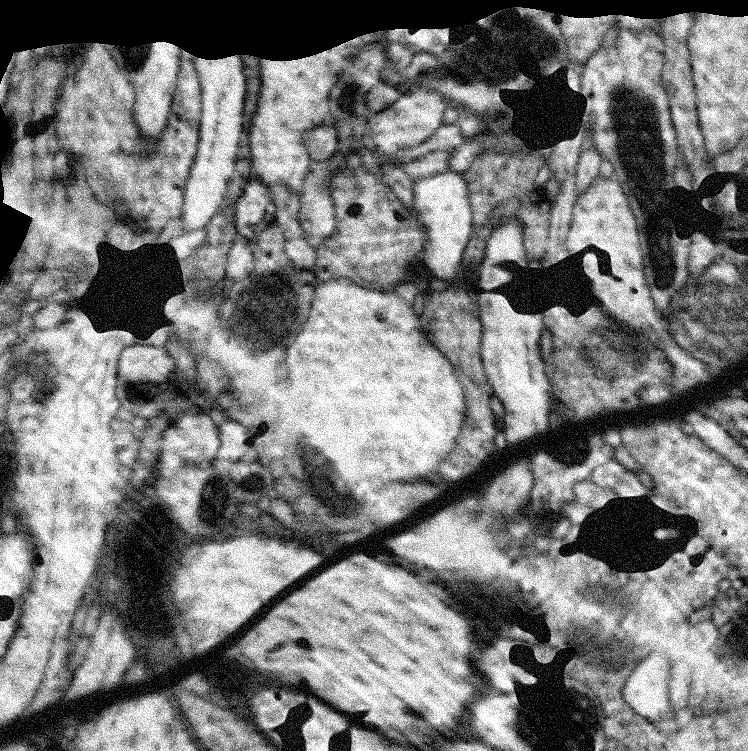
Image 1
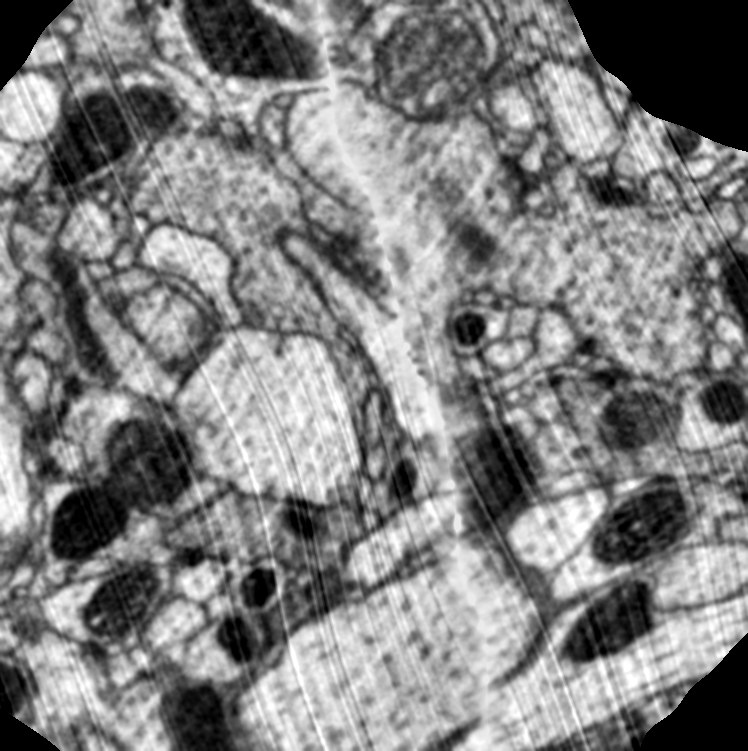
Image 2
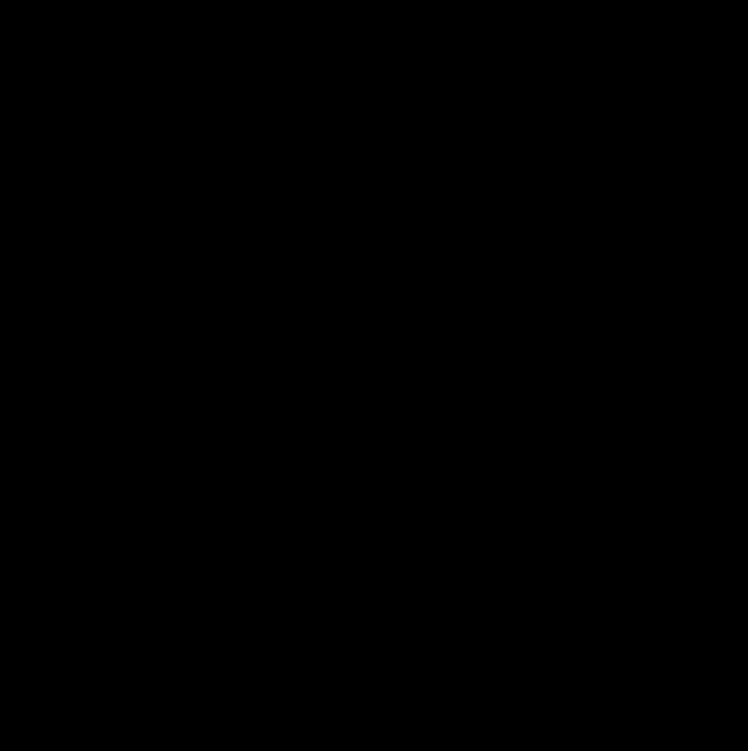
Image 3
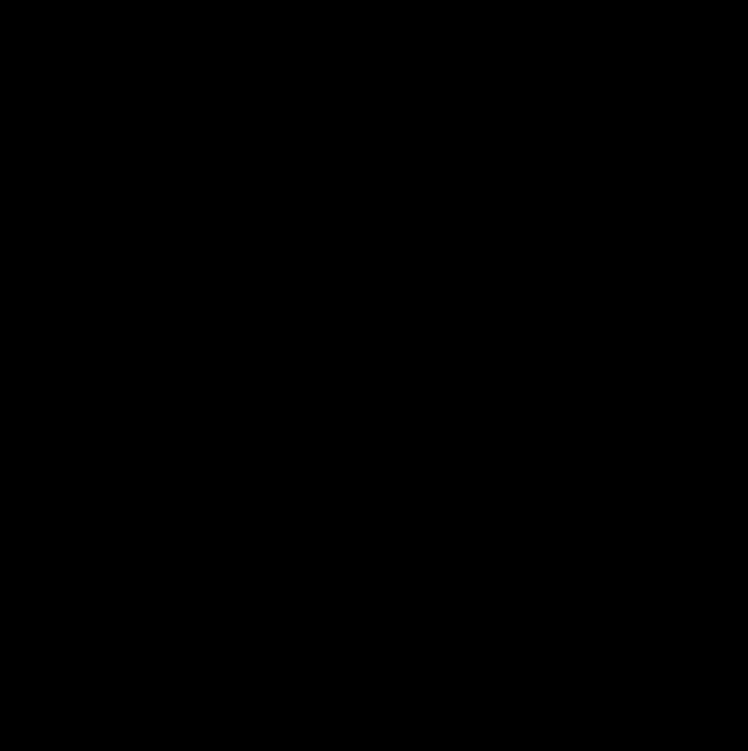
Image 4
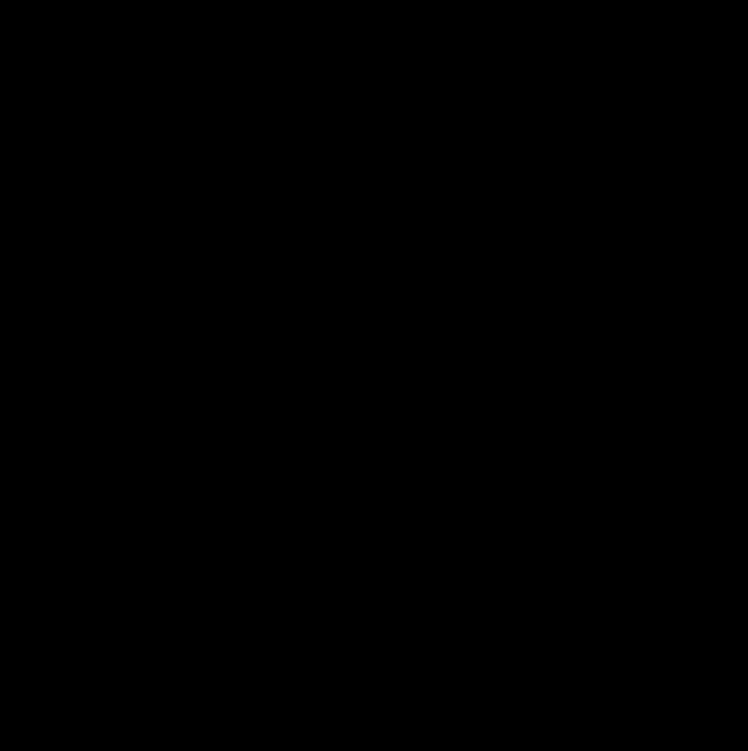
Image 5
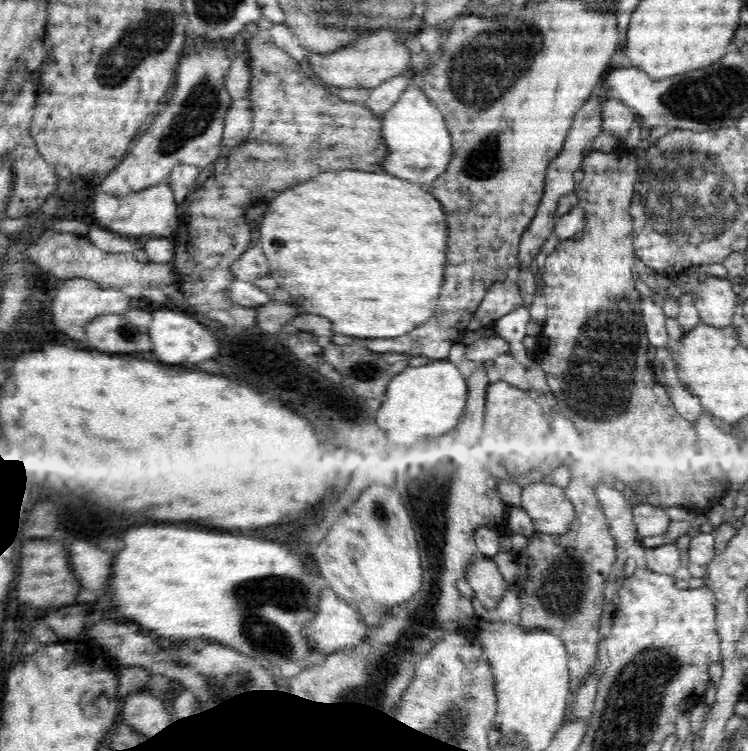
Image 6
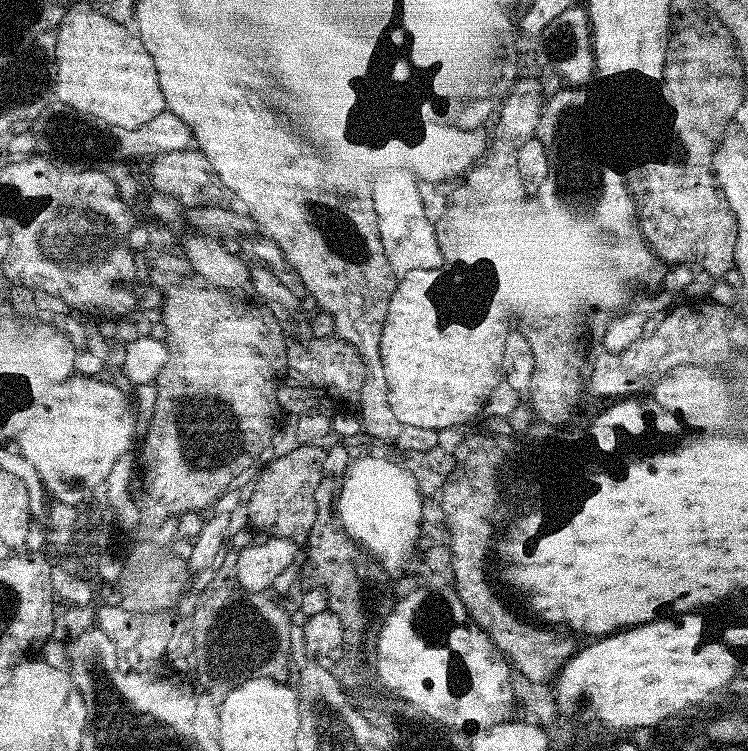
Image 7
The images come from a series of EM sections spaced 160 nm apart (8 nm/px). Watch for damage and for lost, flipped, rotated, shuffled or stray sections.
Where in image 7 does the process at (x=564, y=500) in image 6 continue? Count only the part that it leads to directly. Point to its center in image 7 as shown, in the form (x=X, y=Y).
(x=258, y=568)

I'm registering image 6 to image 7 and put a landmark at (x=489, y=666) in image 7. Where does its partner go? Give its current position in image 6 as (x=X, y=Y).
(x=331, y=555)

